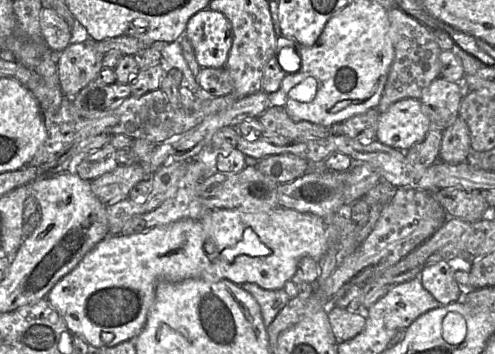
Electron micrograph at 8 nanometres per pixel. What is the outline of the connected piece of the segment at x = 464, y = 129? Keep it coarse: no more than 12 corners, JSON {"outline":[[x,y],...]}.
{"outline":[[458,116],[443,130],[439,160],[465,162],[470,131]]}

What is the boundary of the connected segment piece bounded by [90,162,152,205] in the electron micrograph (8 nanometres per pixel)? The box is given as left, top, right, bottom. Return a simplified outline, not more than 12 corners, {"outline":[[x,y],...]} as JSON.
{"outline":[[139,162],[118,165],[91,180],[103,204],[128,198],[151,176]]}

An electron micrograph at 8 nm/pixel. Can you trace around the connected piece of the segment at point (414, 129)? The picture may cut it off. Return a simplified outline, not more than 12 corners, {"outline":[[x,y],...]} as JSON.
{"outline":[[419,99],[380,113],[375,139],[400,151],[421,142],[430,120]]}

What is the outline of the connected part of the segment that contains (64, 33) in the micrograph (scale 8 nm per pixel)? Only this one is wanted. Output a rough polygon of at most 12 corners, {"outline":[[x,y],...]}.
{"outline":[[43,8],[40,27],[45,44],[60,53],[72,42],[67,22]]}

